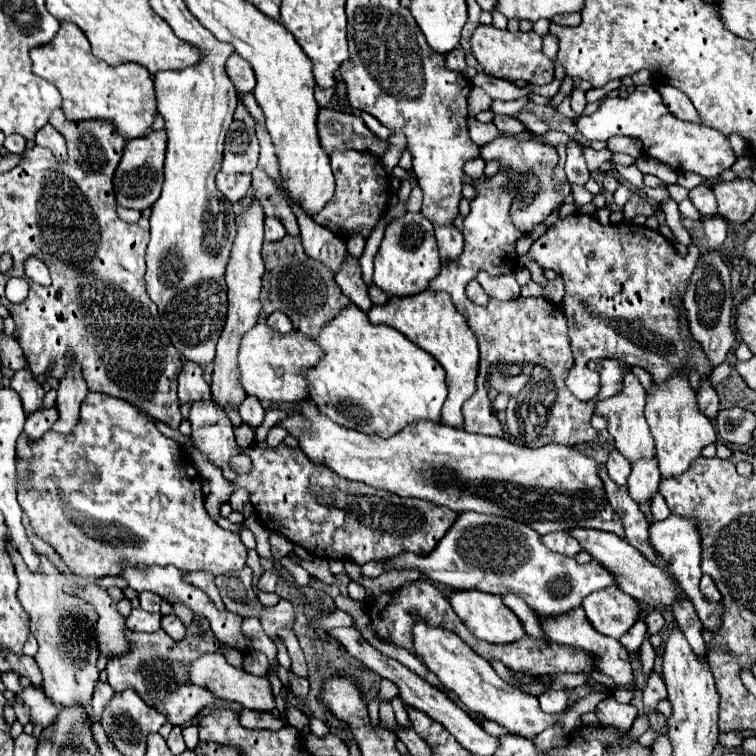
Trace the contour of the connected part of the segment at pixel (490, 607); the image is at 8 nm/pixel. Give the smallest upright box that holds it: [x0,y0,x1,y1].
[448,591,526,643]

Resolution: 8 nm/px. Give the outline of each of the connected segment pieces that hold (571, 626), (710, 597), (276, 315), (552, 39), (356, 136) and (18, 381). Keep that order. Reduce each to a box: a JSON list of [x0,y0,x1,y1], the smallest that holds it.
[[542,607,632,689],[700,575,722,603],[266,311,292,333],[544,33,558,61],[318,109,388,155],[10,369,44,415]]

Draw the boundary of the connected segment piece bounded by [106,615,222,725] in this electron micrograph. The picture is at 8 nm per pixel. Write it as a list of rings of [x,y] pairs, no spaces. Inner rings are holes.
[[[196,615],[182,641],[174,641],[162,629],[156,633],[130,631],[128,639],[132,641],[132,651],[128,655],[122,655],[120,659],[110,659],[106,667],[108,683],[112,685],[114,693],[134,689],[146,705],[162,711],[162,715],[166,715],[172,725],[184,725],[192,721],[206,705],[212,705],[216,701],[216,697],[210,691],[204,691],[202,687],[194,687],[192,683],[188,683],[188,679],[184,679],[184,671],[180,671],[180,661],[188,663],[200,657],[202,653],[218,651],[222,647],[222,643],[212,635],[206,619],[200,619]],[[198,629],[202,629],[204,635],[198,635]]]

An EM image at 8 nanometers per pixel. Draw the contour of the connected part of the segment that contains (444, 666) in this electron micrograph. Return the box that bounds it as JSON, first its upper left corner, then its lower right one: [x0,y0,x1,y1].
[414,623,606,739]

